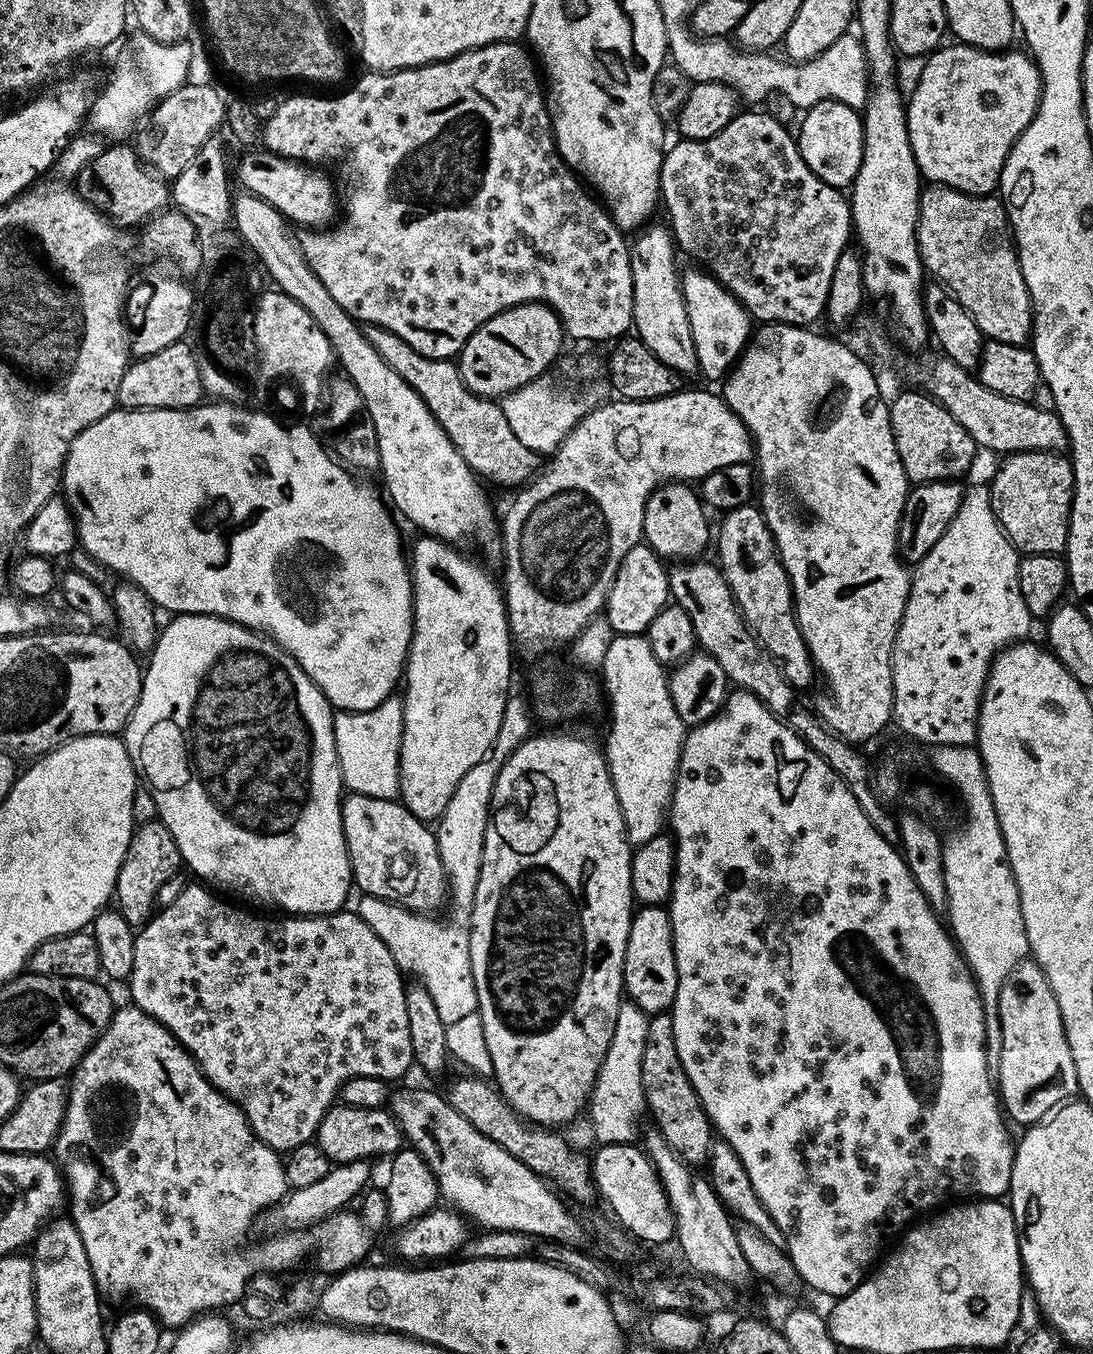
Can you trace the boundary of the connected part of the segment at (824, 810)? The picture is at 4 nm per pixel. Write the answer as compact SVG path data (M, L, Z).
M743 690L729 691L724 704L715 716L711 716L705 724L697 724L687 729L682 754L678 762L678 770L676 771L672 802L668 805L666 820L670 825L670 835L676 841L676 877L672 887L672 897L669 898L666 907L672 923L674 962L678 966L678 994L670 1009L670 1015L674 1022L674 1042L678 1046L678 1058L682 1058L682 1066L702 1102L704 1113L708 1115L713 1129L718 1133L719 1139L724 1140L730 1146L734 1146L734 1154L738 1154L738 1158L742 1158L742 1166L746 1170L746 1174L750 1174L750 1182L754 1185L754 1191L758 1193L762 1206L766 1206L770 1218L774 1218L774 1222L778 1222L778 1226L784 1235L788 1258L792 1261L792 1265L796 1267L796 1272L800 1275L801 1281L805 1285L809 1284L814 1291L825 1292L826 1295L832 1296L831 1298L845 1296L853 1292L864 1281L865 1276L869 1275L870 1269L881 1259L880 1251L892 1239L893 1243L913 1222L919 1221L925 1214L935 1213L941 1206L947 1205L949 1203L947 1200L951 1196L960 1196L956 1198L1000 1198L1008 1192L1010 1174L1012 1173L1014 1140L1008 1137L1009 1125L1006 1123L1006 1116L1002 1111L998 1092L994 1087L994 1080L987 1073L983 1006L972 971L961 955L956 941L950 935L949 929L943 923L940 925L939 918L941 917L938 912L928 904L922 890L915 884L915 879L903 858L901 849L888 837L878 834L878 830L872 825L870 818L866 818L866 814L862 814L862 806L858 806L854 794L850 794L844 779L834 770L830 770L826 761L813 748L809 748L806 741L800 738L794 730L785 726L754 694Z

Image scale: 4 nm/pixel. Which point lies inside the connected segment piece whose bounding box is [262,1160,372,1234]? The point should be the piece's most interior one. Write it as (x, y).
(302, 1207)

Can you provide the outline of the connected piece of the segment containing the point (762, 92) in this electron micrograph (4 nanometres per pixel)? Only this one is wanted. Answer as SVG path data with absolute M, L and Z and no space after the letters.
M847 32L828 46L814 59L793 62L772 57L771 53L751 53L750 62L756 71L758 101L762 102L771 93L784 94L798 110L807 110L822 101L842 102L851 108L861 109L867 104L870 91L868 63L859 37Z

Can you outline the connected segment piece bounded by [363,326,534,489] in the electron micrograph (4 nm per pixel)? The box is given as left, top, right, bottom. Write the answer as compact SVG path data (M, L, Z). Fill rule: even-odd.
M371 326L363 329L366 339L382 354L386 366L394 370L394 374L401 376L426 402L430 414L446 430L450 442L466 458L466 462L477 476L485 481L494 480L498 484L515 489L523 485L533 475L534 468L528 465L530 453L522 446L518 434L510 430L510 422L506 422L506 414L503 407L495 399L474 394L462 382L460 369L452 360L435 360L418 354L398 334L388 332L385 328ZM516 484L516 485L515 485Z

